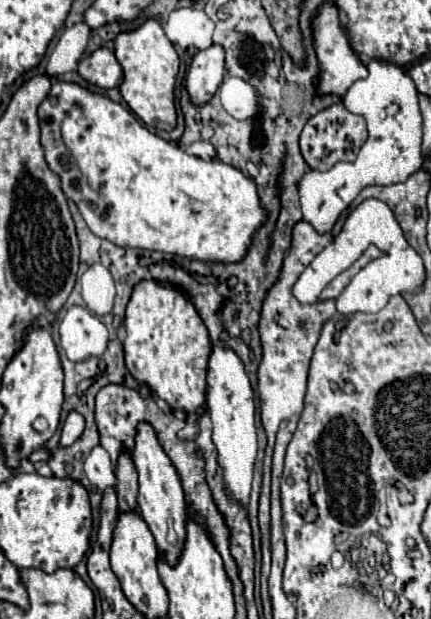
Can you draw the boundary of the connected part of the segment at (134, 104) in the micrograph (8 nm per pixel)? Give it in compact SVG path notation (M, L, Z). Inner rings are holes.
M148 18L134 30L122 30L114 40L114 54L124 70L124 78L118 88L126 104L148 126L170 132L176 126L174 84L176 84L180 60L172 42L166 38L160 22Z

